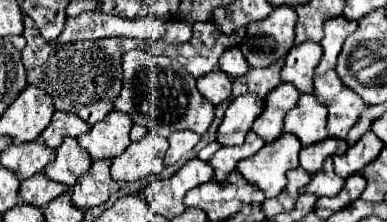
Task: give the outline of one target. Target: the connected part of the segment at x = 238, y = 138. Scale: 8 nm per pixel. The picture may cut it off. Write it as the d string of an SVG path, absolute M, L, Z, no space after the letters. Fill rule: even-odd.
M242 95L236 97L226 113L224 121L218 127L218 143L222 145L240 145L244 143L246 133L250 131L256 117L264 111L264 99L260 95Z

